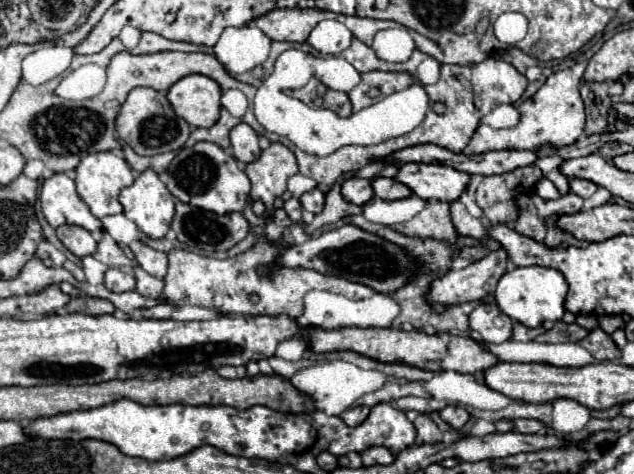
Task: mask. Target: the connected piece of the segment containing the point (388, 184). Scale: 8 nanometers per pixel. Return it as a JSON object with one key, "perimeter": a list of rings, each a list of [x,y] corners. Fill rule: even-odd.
{"perimeter":[[[375,178],[373,190],[375,190],[375,196],[381,200],[401,200],[401,198],[409,198],[413,194],[405,184],[397,182],[393,178]]]}

